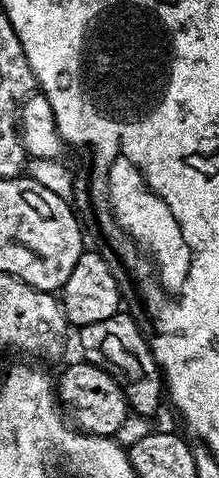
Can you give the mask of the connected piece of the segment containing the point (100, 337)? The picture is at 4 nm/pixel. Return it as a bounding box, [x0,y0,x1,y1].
[77,312,164,419]

